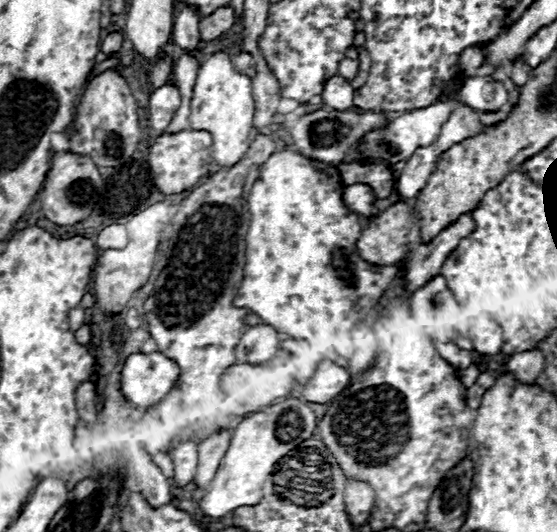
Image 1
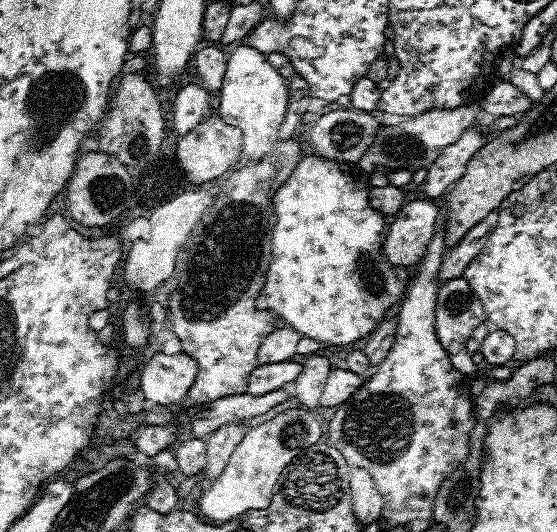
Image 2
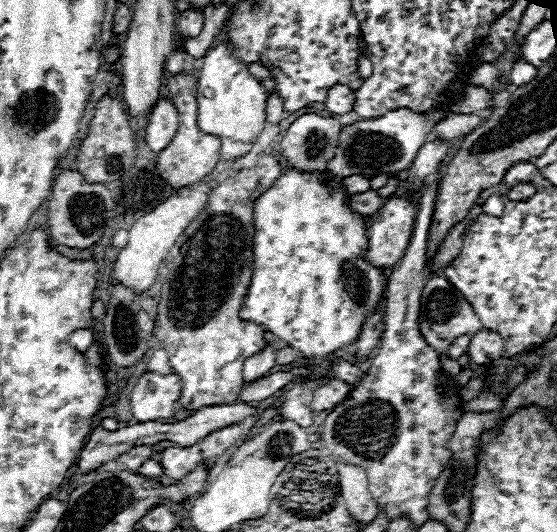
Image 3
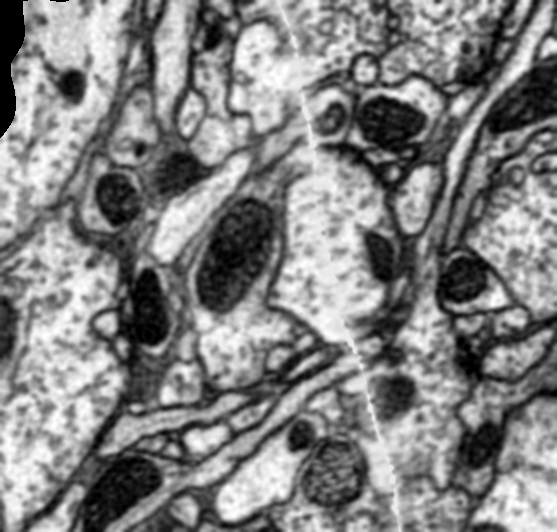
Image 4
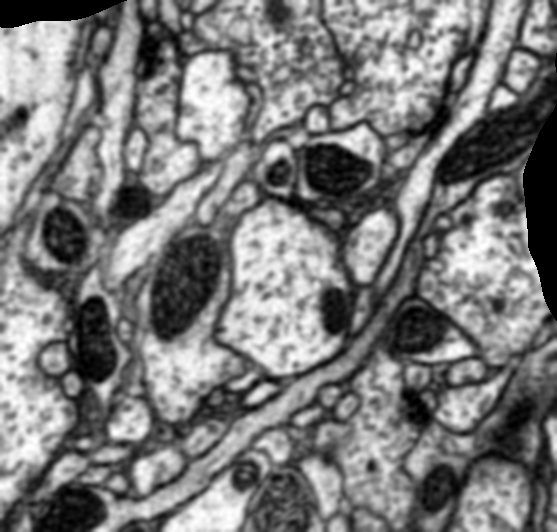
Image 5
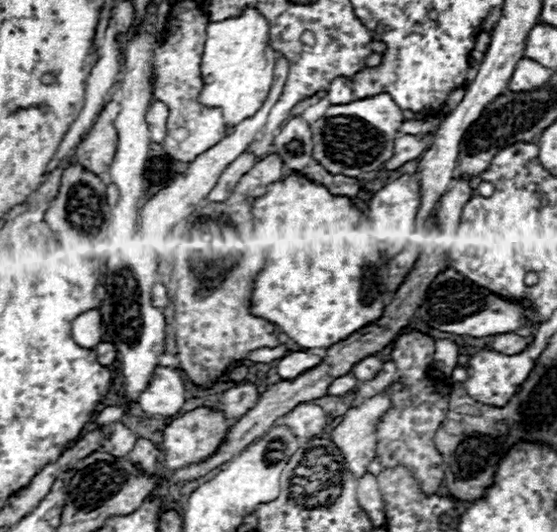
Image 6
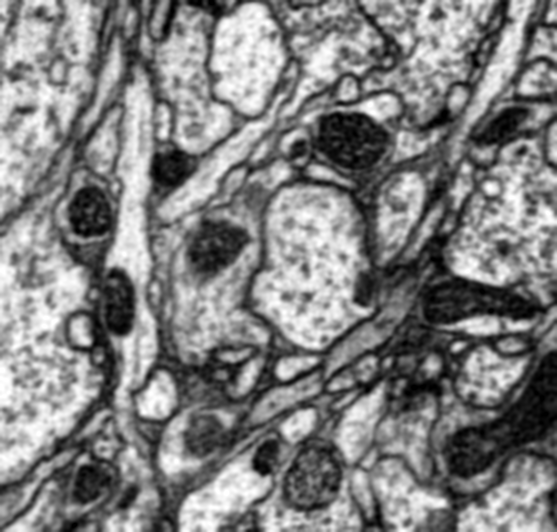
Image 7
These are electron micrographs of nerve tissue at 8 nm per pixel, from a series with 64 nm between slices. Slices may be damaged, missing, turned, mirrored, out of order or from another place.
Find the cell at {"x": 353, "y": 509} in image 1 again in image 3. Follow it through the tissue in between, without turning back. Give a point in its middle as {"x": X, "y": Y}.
{"x": 355, "y": 490}

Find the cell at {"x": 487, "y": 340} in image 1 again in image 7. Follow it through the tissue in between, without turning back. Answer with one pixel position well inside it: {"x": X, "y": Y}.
{"x": 513, "y": 345}

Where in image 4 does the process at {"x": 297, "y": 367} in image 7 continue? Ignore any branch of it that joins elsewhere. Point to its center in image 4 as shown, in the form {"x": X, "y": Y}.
{"x": 309, "y": 363}

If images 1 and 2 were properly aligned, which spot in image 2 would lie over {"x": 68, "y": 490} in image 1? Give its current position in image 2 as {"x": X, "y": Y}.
{"x": 74, "y": 490}

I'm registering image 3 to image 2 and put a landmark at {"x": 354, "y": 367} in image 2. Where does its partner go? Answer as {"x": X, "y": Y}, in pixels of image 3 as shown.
{"x": 340, "y": 373}

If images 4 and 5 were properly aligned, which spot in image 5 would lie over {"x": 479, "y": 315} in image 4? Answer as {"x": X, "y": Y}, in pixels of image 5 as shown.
{"x": 431, "y": 365}

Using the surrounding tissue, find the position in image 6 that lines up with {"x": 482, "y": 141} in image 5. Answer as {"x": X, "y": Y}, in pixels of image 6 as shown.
{"x": 504, "y": 114}

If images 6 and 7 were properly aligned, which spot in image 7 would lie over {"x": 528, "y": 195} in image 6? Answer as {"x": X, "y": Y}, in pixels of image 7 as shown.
{"x": 534, "y": 194}

